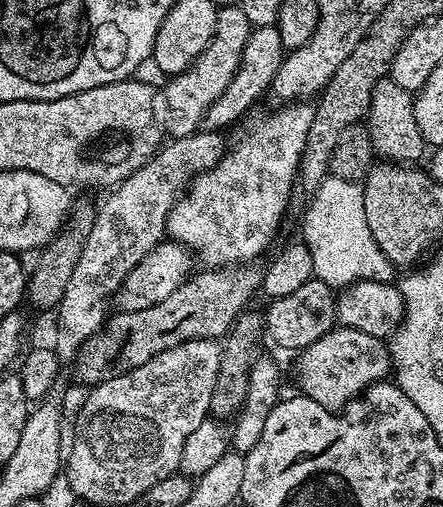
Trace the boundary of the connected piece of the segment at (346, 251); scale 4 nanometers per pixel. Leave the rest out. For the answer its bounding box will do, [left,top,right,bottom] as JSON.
[301,176,397,289]

